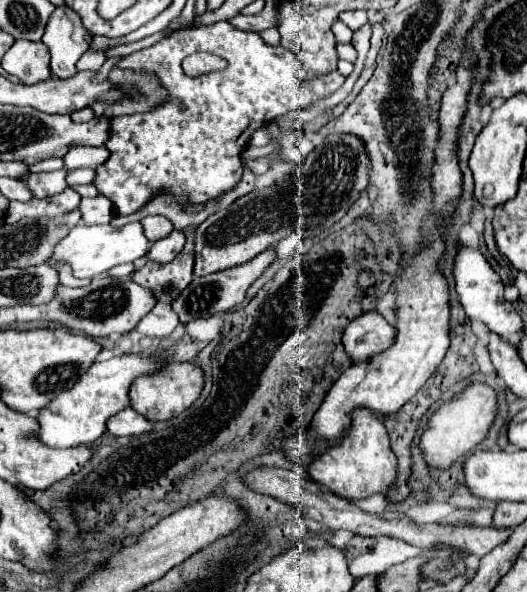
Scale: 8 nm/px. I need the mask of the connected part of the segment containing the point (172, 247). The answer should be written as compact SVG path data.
M174 230L170 236L166 236L162 240L156 240L152 244L152 250L148 252L148 258L158 260L158 262L168 262L184 248L184 242L186 242L186 234L182 230Z

